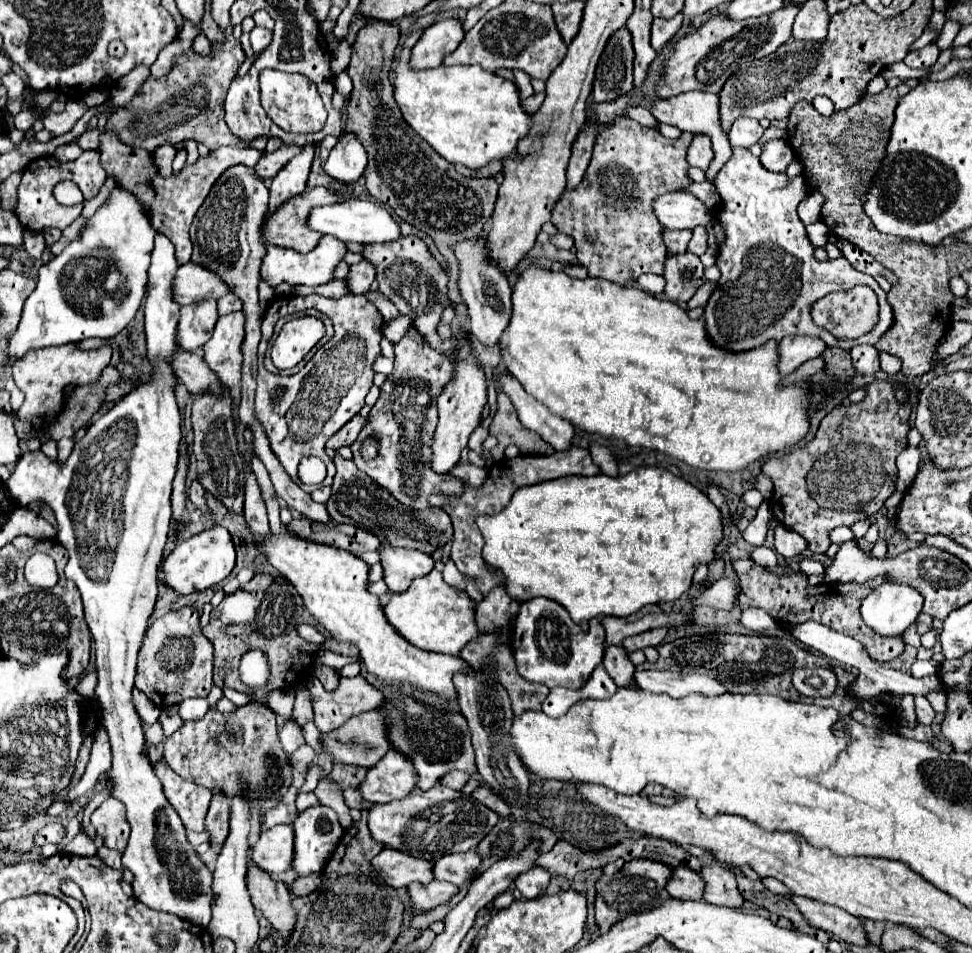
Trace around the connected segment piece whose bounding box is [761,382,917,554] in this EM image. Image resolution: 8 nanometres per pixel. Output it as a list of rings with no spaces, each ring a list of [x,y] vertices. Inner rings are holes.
[[[873,382],[867,388],[867,396],[859,404],[851,404],[845,410],[831,410],[819,424],[813,440],[805,446],[795,448],[785,454],[771,456],[763,462],[763,474],[767,474],[775,488],[769,500],[769,508],[773,518],[783,522],[785,528],[801,534],[807,540],[807,550],[813,554],[825,554],[831,546],[829,532],[837,526],[853,526],[855,522],[867,518],[867,512],[879,512],[883,502],[895,492],[897,466],[895,458],[907,446],[909,432],[909,412],[913,402],[917,400],[917,388],[913,384],[905,384],[909,390],[909,404],[899,406],[893,396],[893,386],[899,382]]]

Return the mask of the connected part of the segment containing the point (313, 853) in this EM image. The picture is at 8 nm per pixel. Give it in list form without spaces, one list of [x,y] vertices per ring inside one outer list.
[[[327,806],[307,808],[305,812],[301,812],[293,822],[293,832],[295,832],[295,848],[293,848],[291,870],[295,872],[295,878],[309,876],[313,872],[323,872],[325,862],[329,862],[333,850],[337,848],[337,842],[343,836],[343,828],[337,820],[337,814]]]

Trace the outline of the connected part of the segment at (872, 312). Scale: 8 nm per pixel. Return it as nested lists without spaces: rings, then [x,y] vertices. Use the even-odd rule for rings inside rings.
[[[857,286],[847,292],[833,292],[811,306],[813,322],[819,328],[841,334],[867,334],[879,320],[877,296]]]

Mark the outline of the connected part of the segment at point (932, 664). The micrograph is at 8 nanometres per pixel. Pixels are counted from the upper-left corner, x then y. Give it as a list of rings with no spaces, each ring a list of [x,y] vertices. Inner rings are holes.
[[[917,660],[911,670],[913,670],[913,676],[917,676],[917,678],[935,676],[939,670],[939,664],[935,660]]]

